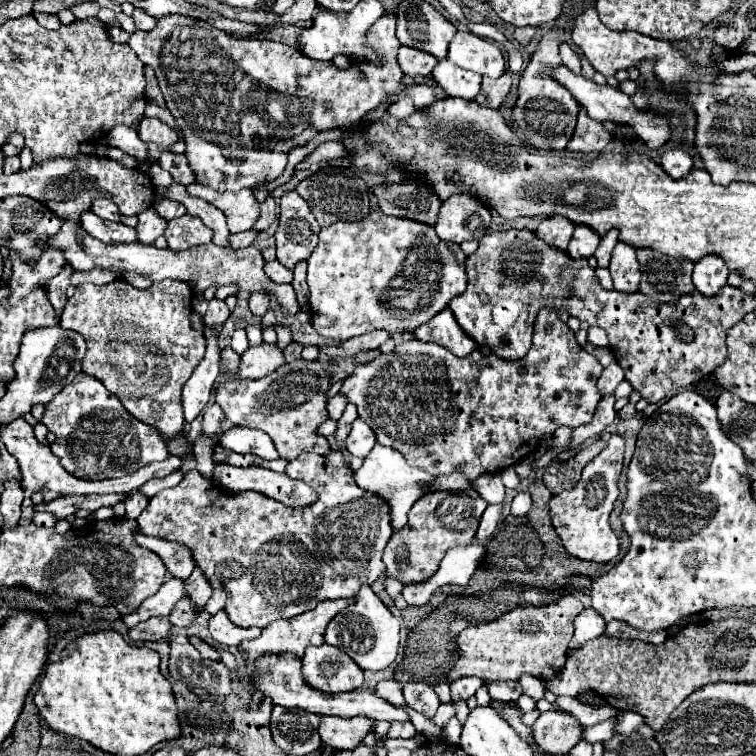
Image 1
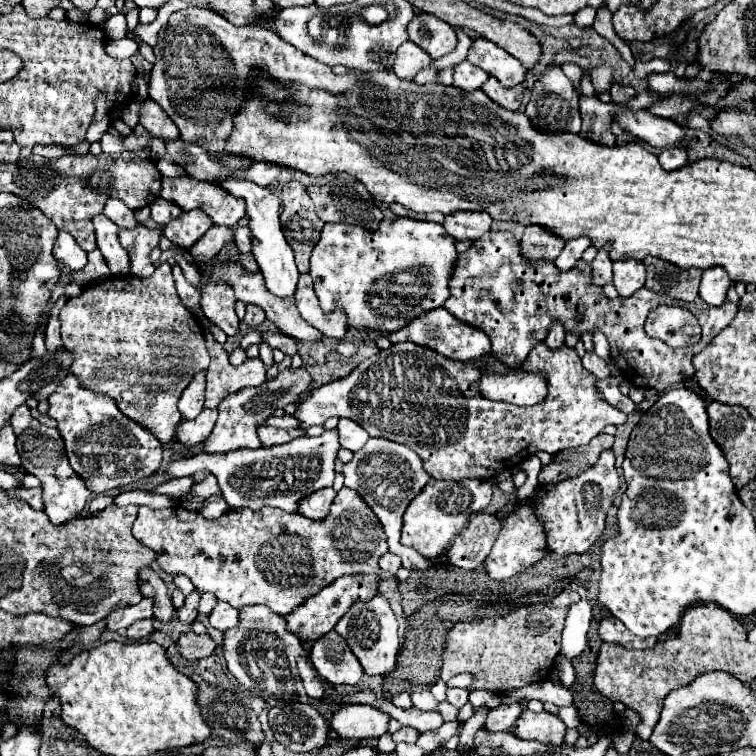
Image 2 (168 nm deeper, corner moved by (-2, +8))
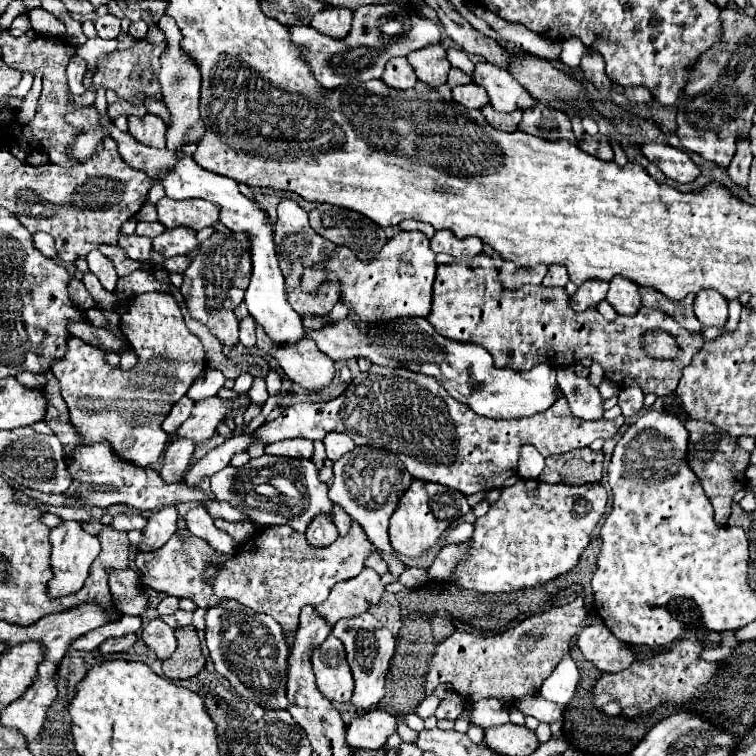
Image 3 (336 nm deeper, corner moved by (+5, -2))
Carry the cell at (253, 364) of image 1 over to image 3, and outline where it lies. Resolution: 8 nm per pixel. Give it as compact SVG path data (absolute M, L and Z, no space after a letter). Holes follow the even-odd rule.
M245 394L237 396L235 400L221 400L217 396L205 398L201 402L195 402L195 408L191 416L169 436L169 442L177 438L189 438L195 444L205 442L213 436L219 422L223 422L225 414L233 414L239 410L239 406L245 406Z

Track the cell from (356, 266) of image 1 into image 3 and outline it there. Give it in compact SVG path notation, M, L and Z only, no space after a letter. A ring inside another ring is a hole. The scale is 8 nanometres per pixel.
M399 232L383 246L379 256L369 262L357 260L347 246L337 246L331 260L305 270L301 284L305 292L315 292L329 272L337 274L341 278L341 300L349 310L353 310L361 322L377 324L403 316L427 316L431 310L435 270L435 254L429 240L421 232Z

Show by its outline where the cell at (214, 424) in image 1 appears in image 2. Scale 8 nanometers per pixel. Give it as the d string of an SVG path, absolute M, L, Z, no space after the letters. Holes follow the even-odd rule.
M204 408L194 420L184 420L180 426L178 426L178 432L176 432L176 438L186 446L196 446L200 442L204 442L214 424L218 420L218 410L210 410L210 408Z

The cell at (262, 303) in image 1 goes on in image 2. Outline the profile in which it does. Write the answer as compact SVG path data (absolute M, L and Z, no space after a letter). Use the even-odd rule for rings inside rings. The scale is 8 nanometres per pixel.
M248 304L246 306L246 316L244 316L244 322L248 326L260 326L264 322L264 310L262 308L256 308L256 304Z

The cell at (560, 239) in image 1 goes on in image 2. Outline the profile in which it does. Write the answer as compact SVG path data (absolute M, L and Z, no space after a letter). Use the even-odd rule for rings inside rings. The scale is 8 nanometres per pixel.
M528 226L522 236L522 254L530 260L556 260L556 256L564 248L564 240L560 236L552 236L552 232L544 232L540 226Z

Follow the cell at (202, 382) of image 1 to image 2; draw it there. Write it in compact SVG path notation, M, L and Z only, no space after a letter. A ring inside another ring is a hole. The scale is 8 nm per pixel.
M206 370L198 372L182 392L178 408L186 420L196 418L204 410L204 384L206 384Z

